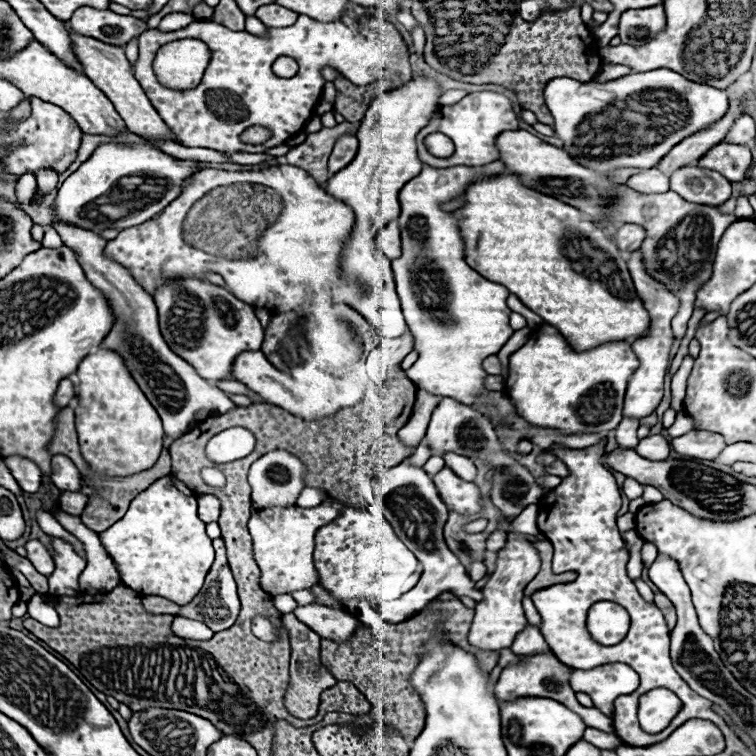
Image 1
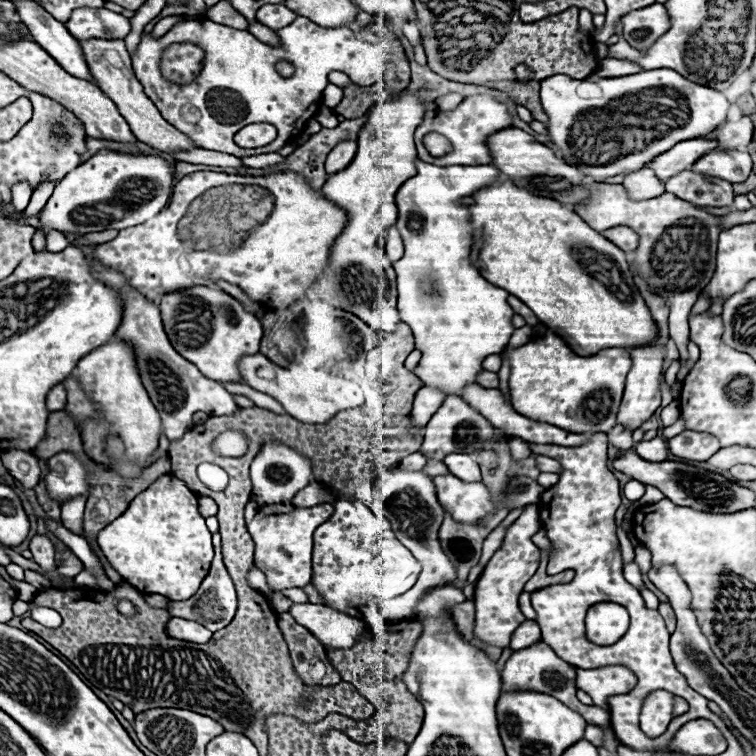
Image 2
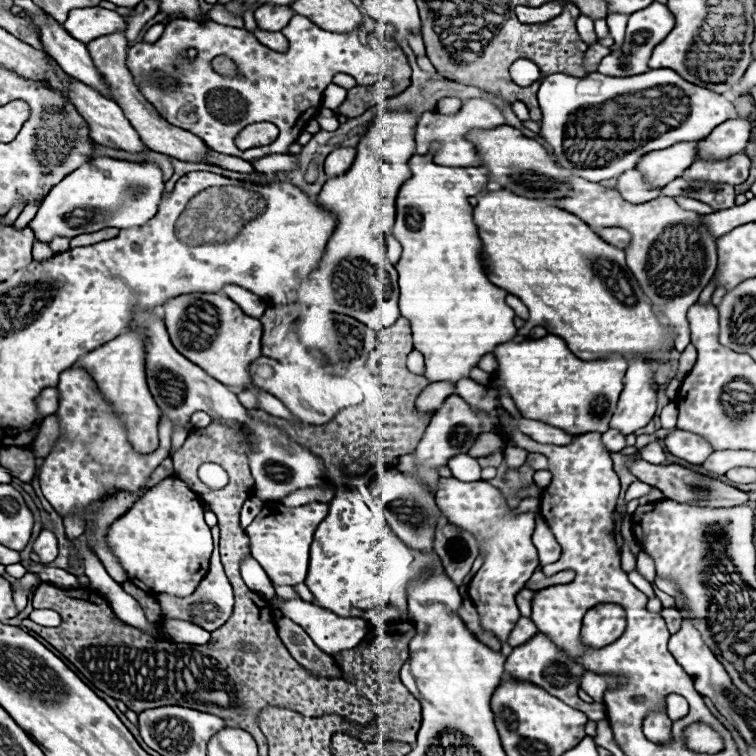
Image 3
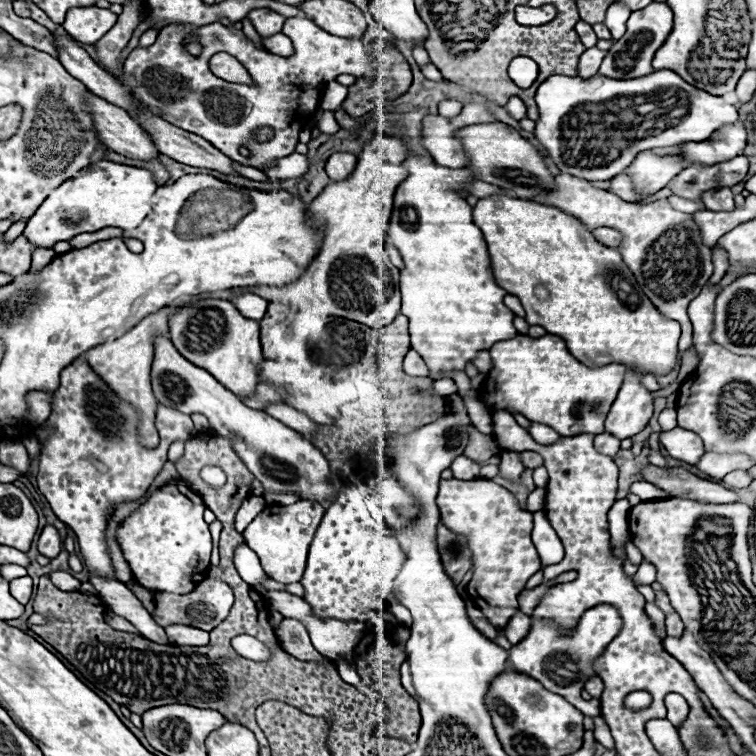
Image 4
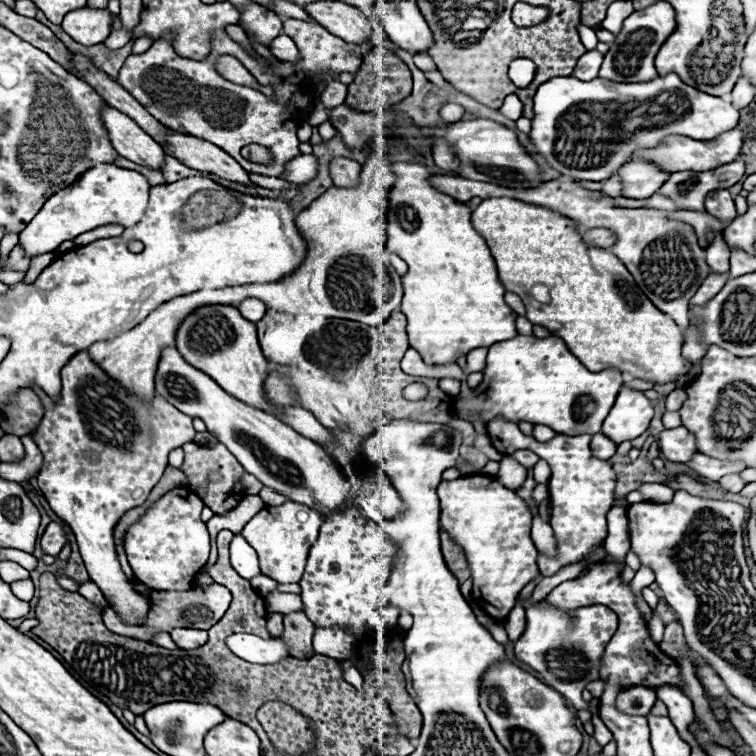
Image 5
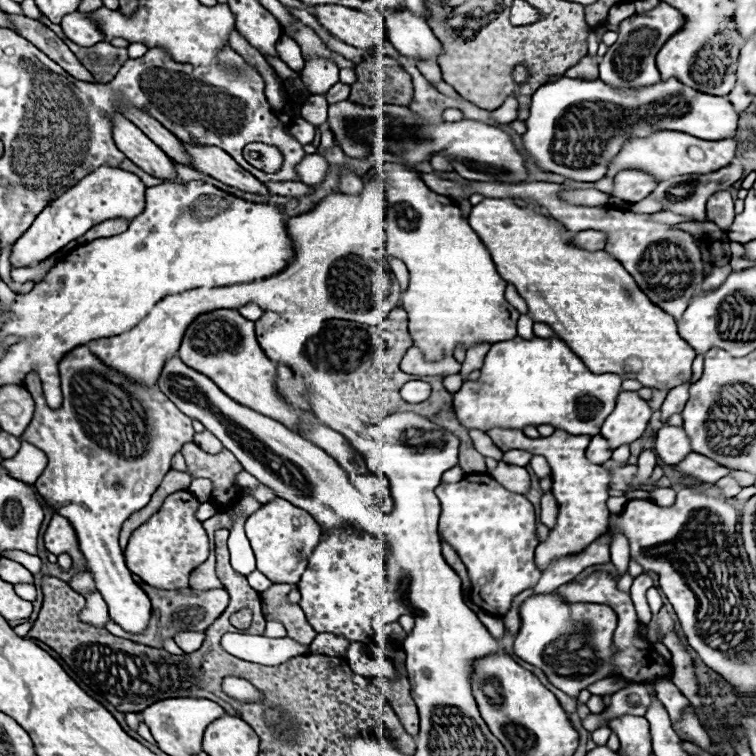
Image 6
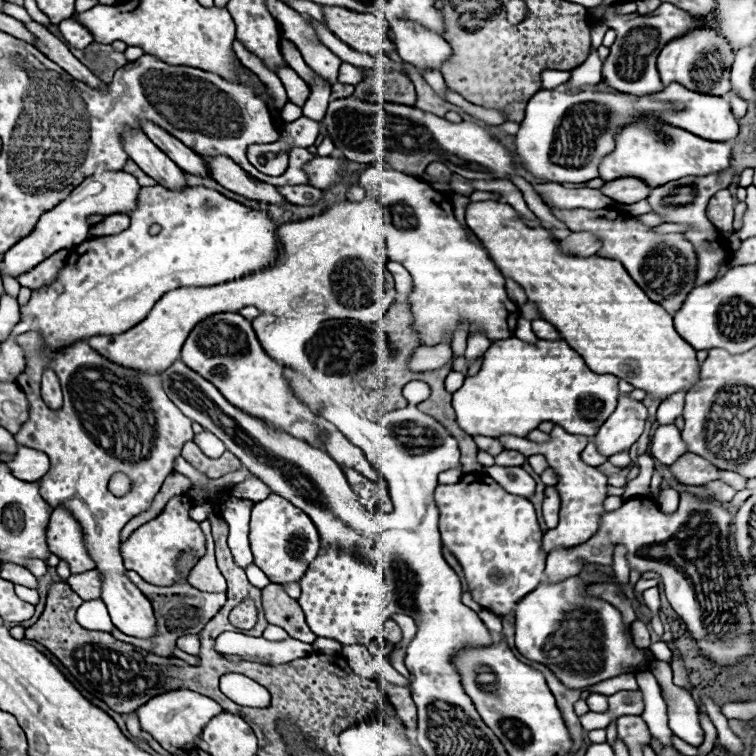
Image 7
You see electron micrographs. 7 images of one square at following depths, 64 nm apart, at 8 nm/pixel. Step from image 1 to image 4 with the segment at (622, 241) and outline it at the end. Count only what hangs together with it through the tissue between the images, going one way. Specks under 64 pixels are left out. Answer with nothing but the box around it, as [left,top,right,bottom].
[592,228,622,248]

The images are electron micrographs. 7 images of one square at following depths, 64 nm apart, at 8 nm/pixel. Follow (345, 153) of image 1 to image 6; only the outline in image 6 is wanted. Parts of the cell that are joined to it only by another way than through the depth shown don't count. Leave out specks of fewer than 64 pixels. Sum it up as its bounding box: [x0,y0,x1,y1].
[340,168,362,194]

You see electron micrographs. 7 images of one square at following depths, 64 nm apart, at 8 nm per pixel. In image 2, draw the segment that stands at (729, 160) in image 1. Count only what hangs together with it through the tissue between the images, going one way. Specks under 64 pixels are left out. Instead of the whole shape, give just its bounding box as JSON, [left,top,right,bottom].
[692,148,752,182]

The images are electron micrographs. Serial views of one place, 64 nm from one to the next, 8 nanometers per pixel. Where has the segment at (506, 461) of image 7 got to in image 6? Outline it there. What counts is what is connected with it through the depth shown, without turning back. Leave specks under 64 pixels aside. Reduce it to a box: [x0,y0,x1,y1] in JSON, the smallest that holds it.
[504,452,532,466]

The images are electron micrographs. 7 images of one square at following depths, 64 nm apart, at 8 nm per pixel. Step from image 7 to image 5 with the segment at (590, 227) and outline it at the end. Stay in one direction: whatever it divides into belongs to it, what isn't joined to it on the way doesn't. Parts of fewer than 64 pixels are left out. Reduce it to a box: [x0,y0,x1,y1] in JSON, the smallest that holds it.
[432,176,710,332]

